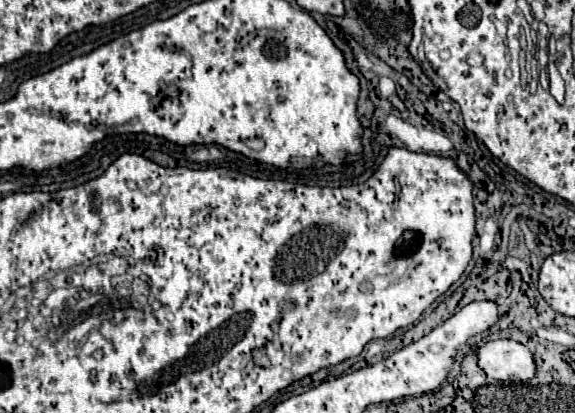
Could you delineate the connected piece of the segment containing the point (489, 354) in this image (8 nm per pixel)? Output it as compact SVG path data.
M494 340L478 348L478 364L498 382L524 382L536 376L532 352L514 340Z

